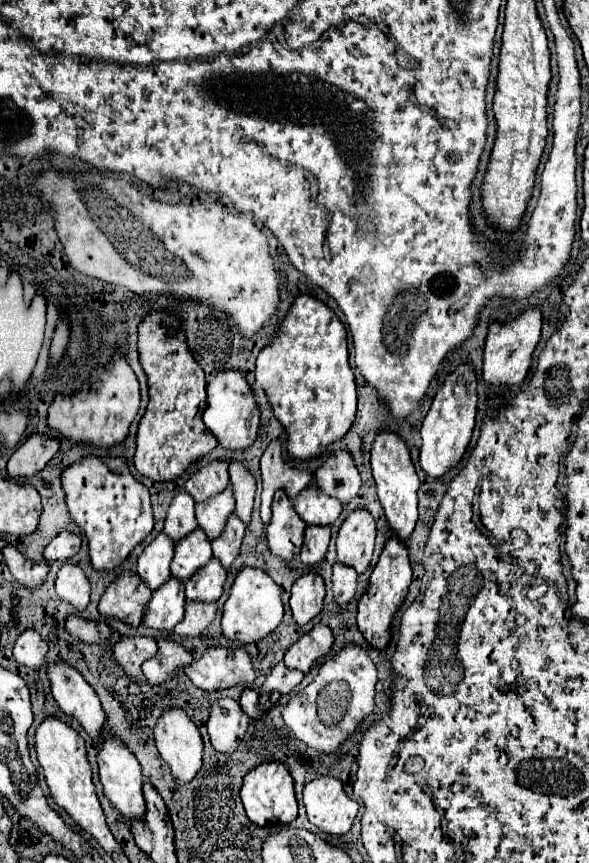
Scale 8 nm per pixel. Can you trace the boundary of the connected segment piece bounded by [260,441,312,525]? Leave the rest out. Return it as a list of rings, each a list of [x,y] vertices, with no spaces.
[[[272,441],[268,449],[264,451],[260,459],[260,471],[262,471],[262,505],[260,505],[260,517],[262,523],[270,523],[270,503],[276,491],[284,491],[290,499],[294,499],[302,489],[308,487],[312,475],[306,471],[292,469],[288,463],[282,459],[280,451],[280,441]]]

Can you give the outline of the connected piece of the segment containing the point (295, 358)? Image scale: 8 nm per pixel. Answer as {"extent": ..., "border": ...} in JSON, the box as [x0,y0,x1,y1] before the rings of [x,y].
{"extent":[256,295,356,459],"border":[[[308,295],[294,301],[272,345],[260,351],[256,381],[286,431],[288,453],[294,459],[316,459],[328,445],[340,441],[354,423],[356,381],[348,365],[346,329],[330,307]]]}

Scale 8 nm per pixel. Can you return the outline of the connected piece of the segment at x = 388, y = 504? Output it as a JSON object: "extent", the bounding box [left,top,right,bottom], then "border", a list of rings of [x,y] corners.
{"extent":[370,431,420,543],"border":[[[382,431],[374,441],[370,463],[372,463],[374,481],[378,485],[378,499],[384,507],[388,525],[396,533],[396,537],[402,543],[406,543],[406,539],[410,539],[410,535],[414,531],[414,525],[416,525],[416,519],[418,519],[416,491],[418,491],[418,485],[420,485],[418,475],[416,475],[414,465],[412,465],[412,459],[410,459],[410,451],[398,435]]]}

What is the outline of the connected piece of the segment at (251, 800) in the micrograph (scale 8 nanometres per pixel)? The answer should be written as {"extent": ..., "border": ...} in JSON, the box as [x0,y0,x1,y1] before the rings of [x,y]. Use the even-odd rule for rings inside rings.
{"extent":[240,761,298,827],"border":[[[264,761],[256,769],[252,769],[244,777],[240,797],[242,797],[248,819],[258,827],[264,827],[266,823],[288,825],[298,817],[298,801],[296,801],[296,795],[294,795],[294,781],[292,781],[288,769],[282,763]]]}

